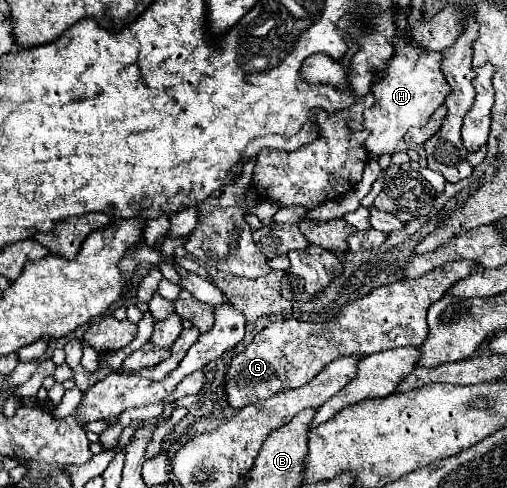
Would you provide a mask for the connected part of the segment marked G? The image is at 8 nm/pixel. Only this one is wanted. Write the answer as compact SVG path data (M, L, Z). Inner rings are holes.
M471 260L449 262L445 268L435 268L417 280L403 280L375 288L371 294L343 306L341 314L325 322L281 320L261 330L253 342L233 358L227 372L227 400L233 408L243 408L257 400L265 400L281 390L297 388L315 378L329 362L339 356L359 354L369 356L399 346L421 346L427 330L427 310L431 304L459 280L477 272L479 266Z

